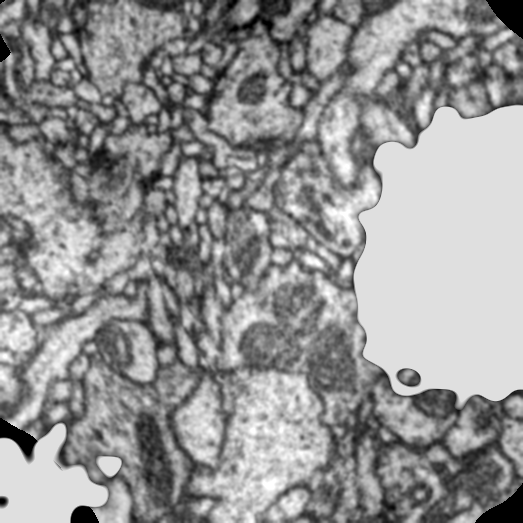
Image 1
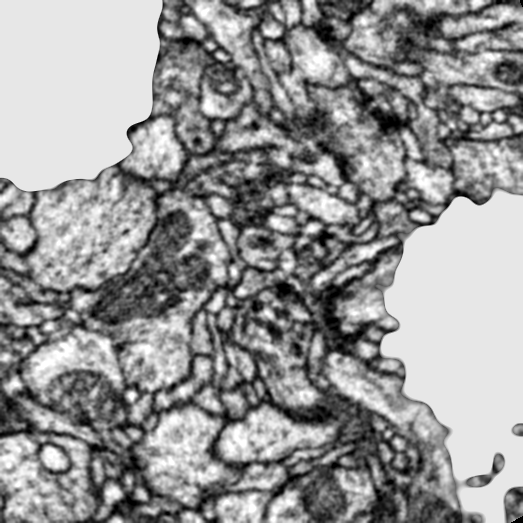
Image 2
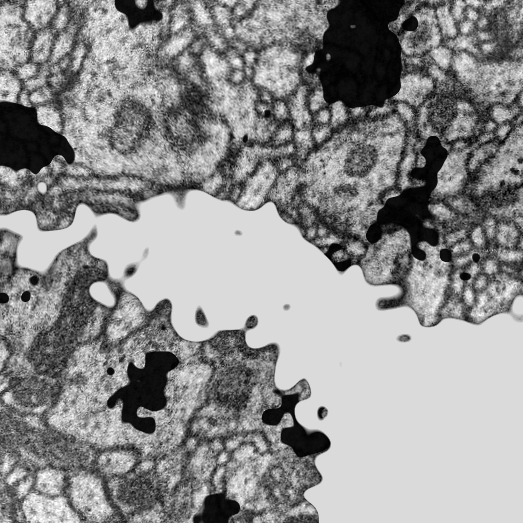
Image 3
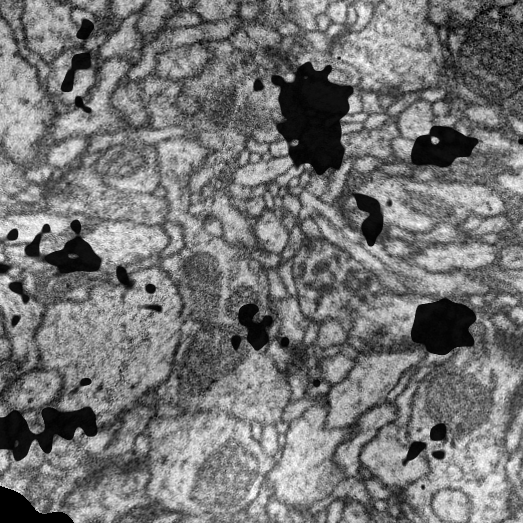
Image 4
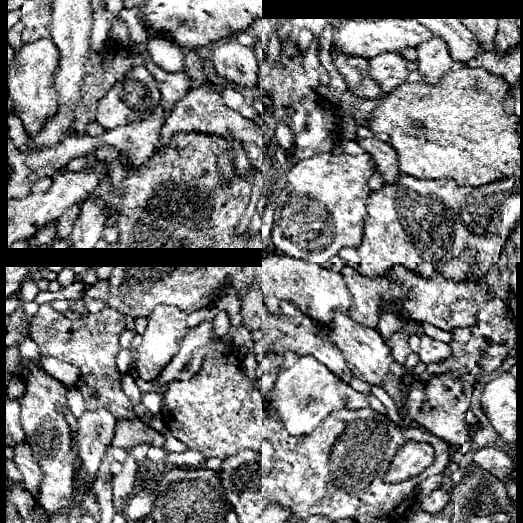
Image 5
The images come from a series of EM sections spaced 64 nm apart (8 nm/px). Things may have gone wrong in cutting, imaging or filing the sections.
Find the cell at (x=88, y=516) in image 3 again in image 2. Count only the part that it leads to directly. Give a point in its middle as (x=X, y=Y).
(x=18, y=198)

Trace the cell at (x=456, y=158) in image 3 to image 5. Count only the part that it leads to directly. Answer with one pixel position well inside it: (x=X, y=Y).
(x=498, y=398)

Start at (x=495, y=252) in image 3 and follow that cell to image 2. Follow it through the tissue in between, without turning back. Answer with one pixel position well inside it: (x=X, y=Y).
(x=400, y=504)

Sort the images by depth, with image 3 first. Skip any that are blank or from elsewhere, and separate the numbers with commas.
3, 1, 2, 4, 5

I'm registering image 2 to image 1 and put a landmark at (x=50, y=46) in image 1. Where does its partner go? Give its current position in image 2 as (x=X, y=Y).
(x=504, y=110)

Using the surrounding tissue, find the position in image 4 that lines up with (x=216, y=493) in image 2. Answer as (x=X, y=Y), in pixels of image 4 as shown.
(x=354, y=447)

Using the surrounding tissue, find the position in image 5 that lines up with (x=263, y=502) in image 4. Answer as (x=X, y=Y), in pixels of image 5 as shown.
(x=277, y=258)

